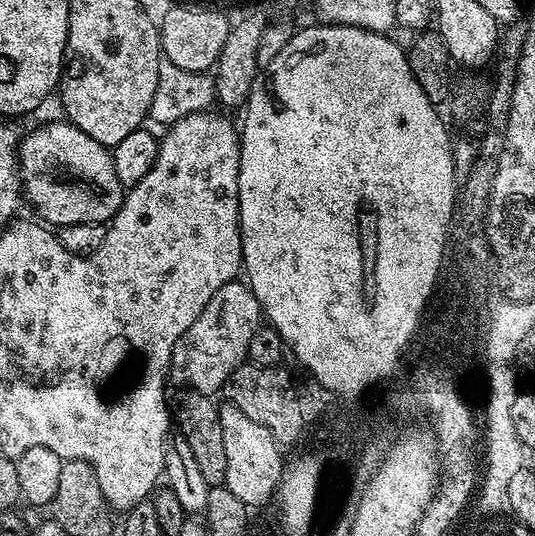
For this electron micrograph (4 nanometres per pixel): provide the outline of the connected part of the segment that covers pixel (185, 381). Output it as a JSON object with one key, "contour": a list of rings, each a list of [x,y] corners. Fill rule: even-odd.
{"contour":[[[233,280],[222,284],[218,292],[202,308],[198,320],[182,332],[182,336],[174,344],[170,378],[189,391],[215,395],[215,390],[227,387],[233,372],[245,365],[248,358],[250,342],[254,340],[256,331],[262,326],[260,302],[254,296],[252,287],[244,280]]]}

